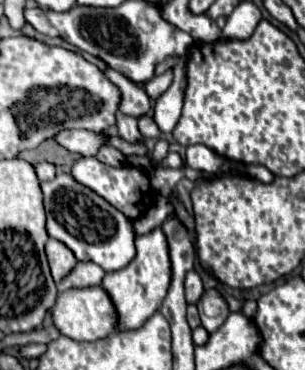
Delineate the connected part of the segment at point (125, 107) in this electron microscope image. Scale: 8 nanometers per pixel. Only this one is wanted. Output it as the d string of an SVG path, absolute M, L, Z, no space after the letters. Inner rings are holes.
M105 69L105 77L121 91L121 103L119 103L121 113L133 115L135 119L139 119L149 111L149 97L141 87L137 87L135 83L129 83L129 79L125 79L121 73L113 69Z

